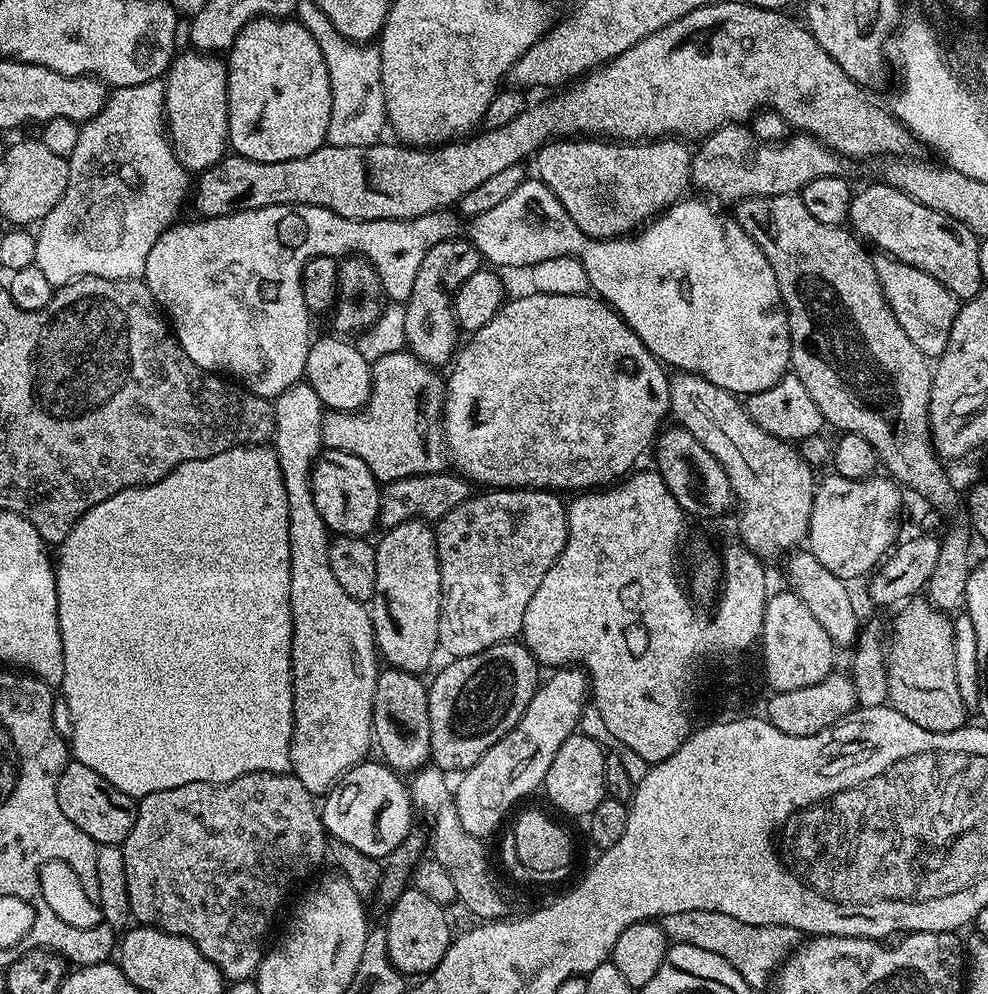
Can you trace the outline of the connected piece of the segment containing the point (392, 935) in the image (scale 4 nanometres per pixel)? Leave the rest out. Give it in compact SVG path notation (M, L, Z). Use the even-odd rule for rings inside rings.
M409 886L398 899L392 901L387 912L386 946L392 965L408 978L420 978L434 971L454 939L454 931L444 913L447 912L445 905L433 902L426 898L426 894L418 894L416 888Z

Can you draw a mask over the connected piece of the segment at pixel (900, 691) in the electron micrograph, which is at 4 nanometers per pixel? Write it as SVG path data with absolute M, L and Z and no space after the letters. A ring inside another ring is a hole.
M913 598L899 609L896 625L892 628L892 644L887 645L888 658L888 704L898 714L910 718L922 730L953 732L965 727L966 709L958 694L957 671L955 670L954 630L949 613L939 612L927 598Z

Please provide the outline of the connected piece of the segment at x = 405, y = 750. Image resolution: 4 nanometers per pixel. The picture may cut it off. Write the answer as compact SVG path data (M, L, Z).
M385 667L377 675L374 702L372 703L372 738L375 747L380 747L383 763L397 774L415 774L429 763L430 750L430 712L428 710L428 684L417 673Z

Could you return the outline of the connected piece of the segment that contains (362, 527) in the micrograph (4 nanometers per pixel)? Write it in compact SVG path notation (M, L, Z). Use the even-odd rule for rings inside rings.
M329 448L321 451L312 465L314 506L318 506L318 514L322 514L322 522L326 522L329 533L336 536L364 538L372 527L377 527L380 519L380 490L376 475L368 469L366 462L362 462L362 458L354 458L354 454Z

